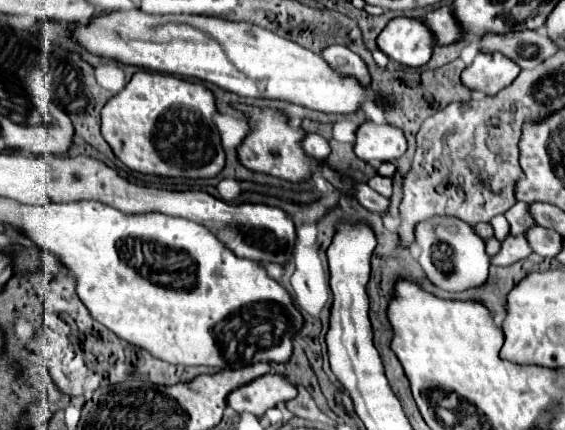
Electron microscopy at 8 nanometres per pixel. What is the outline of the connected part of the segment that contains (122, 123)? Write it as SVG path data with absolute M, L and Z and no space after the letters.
M139 69L131 81L125 85L123 91L119 91L117 95L113 95L109 99L109 103L103 107L101 111L101 119L103 119L103 125L101 125L101 133L105 137L105 141L111 145L113 153L117 155L117 159L121 159L129 169L135 169L135 171L141 171L141 173L151 173L151 175L161 175L161 177L187 177L187 179L211 179L215 175L219 175L225 167L225 151L221 147L221 135L213 123L213 115L217 113L217 103L215 103L215 95L211 89L207 89L205 85L201 83L191 83L191 81L185 81L181 77L175 77L175 75L165 75L165 73L157 73L157 71L147 71L147 69Z

